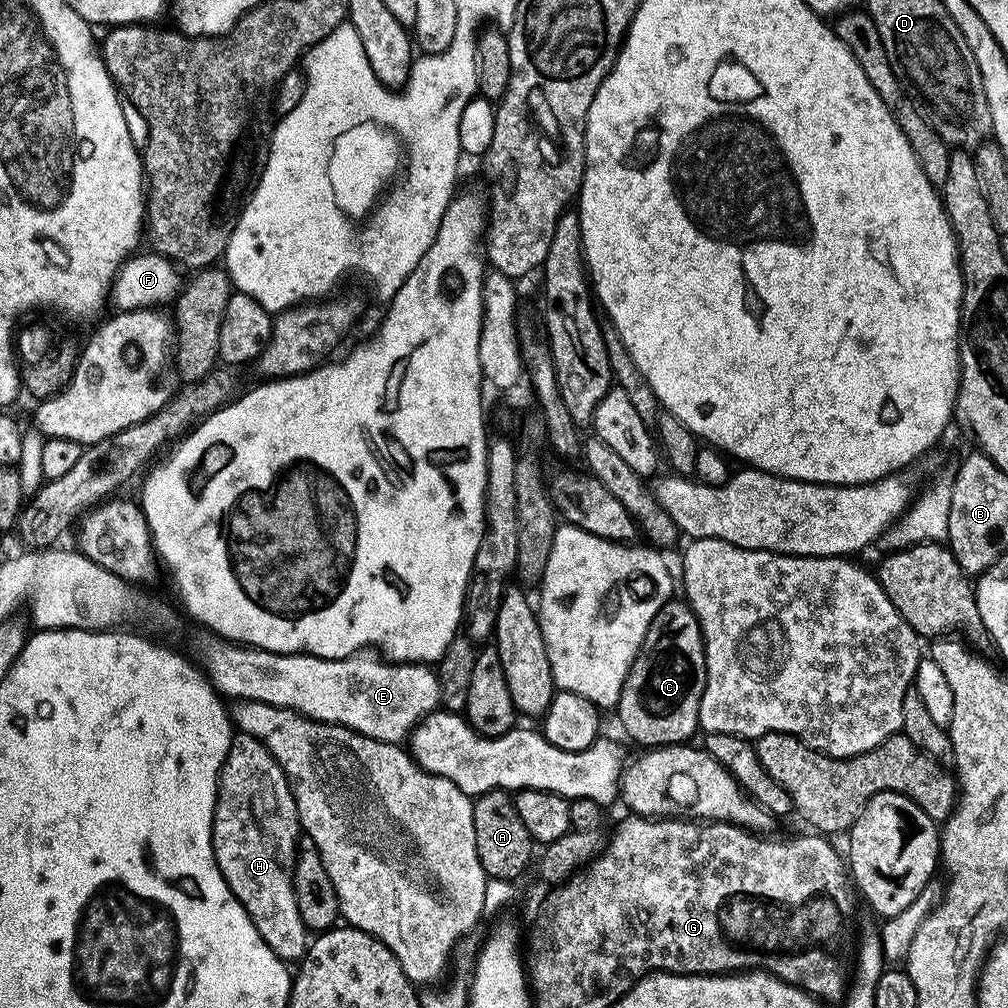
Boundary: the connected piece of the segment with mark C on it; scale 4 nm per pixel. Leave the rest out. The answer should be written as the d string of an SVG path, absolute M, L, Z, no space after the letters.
M673 598L666 606L662 606L662 610L658 610L658 618L650 622L650 630L646 634L642 650L626 678L618 709L620 724L624 727L625 734L634 743L641 744L641 749L644 750L687 745L691 741L688 739L695 732L701 731L700 711L707 685L708 659L704 649L702 626L687 599Z

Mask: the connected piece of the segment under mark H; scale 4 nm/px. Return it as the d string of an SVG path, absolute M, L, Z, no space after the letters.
M245 732L233 735L230 754L220 772L212 845L234 898L242 902L266 946L285 962L303 961L310 947L310 933L298 910L292 877L301 839L298 802L282 766L258 738Z

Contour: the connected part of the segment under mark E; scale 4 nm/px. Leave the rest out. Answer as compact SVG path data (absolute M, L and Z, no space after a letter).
M215 634L203 635L196 640L195 659L204 675L212 681L213 688L221 697L232 702L252 700L255 704L269 704L294 710L320 724L337 724L366 738L397 746L403 745L419 724L441 707L439 675L431 667L422 664L397 664L376 654L357 654L347 656L345 660L323 660L317 656L287 656L267 652L261 648L234 644L220 639Z

